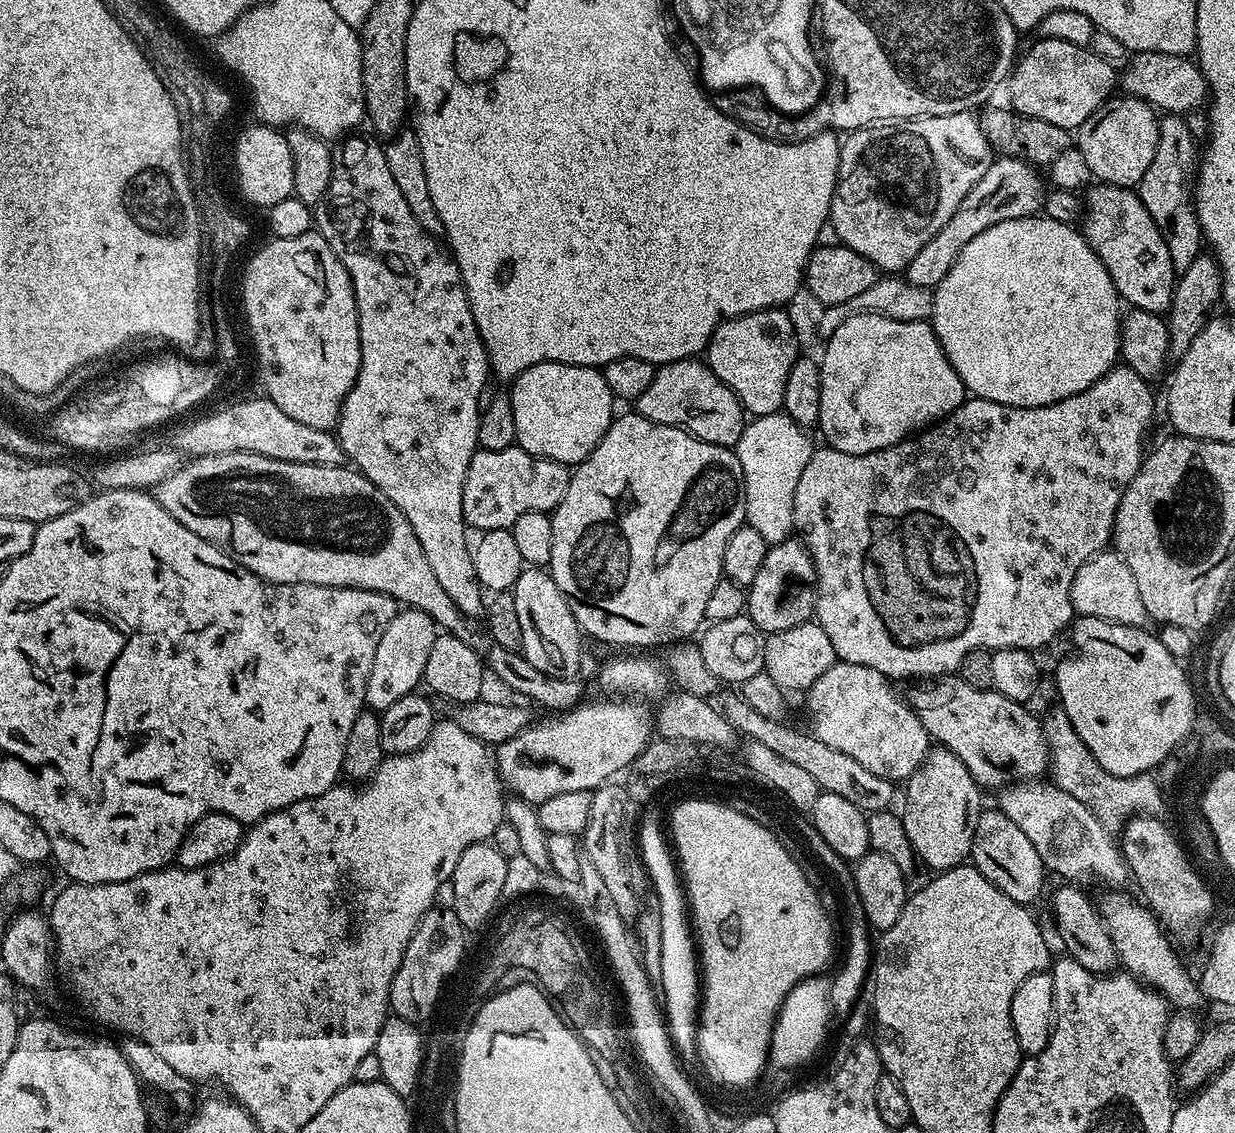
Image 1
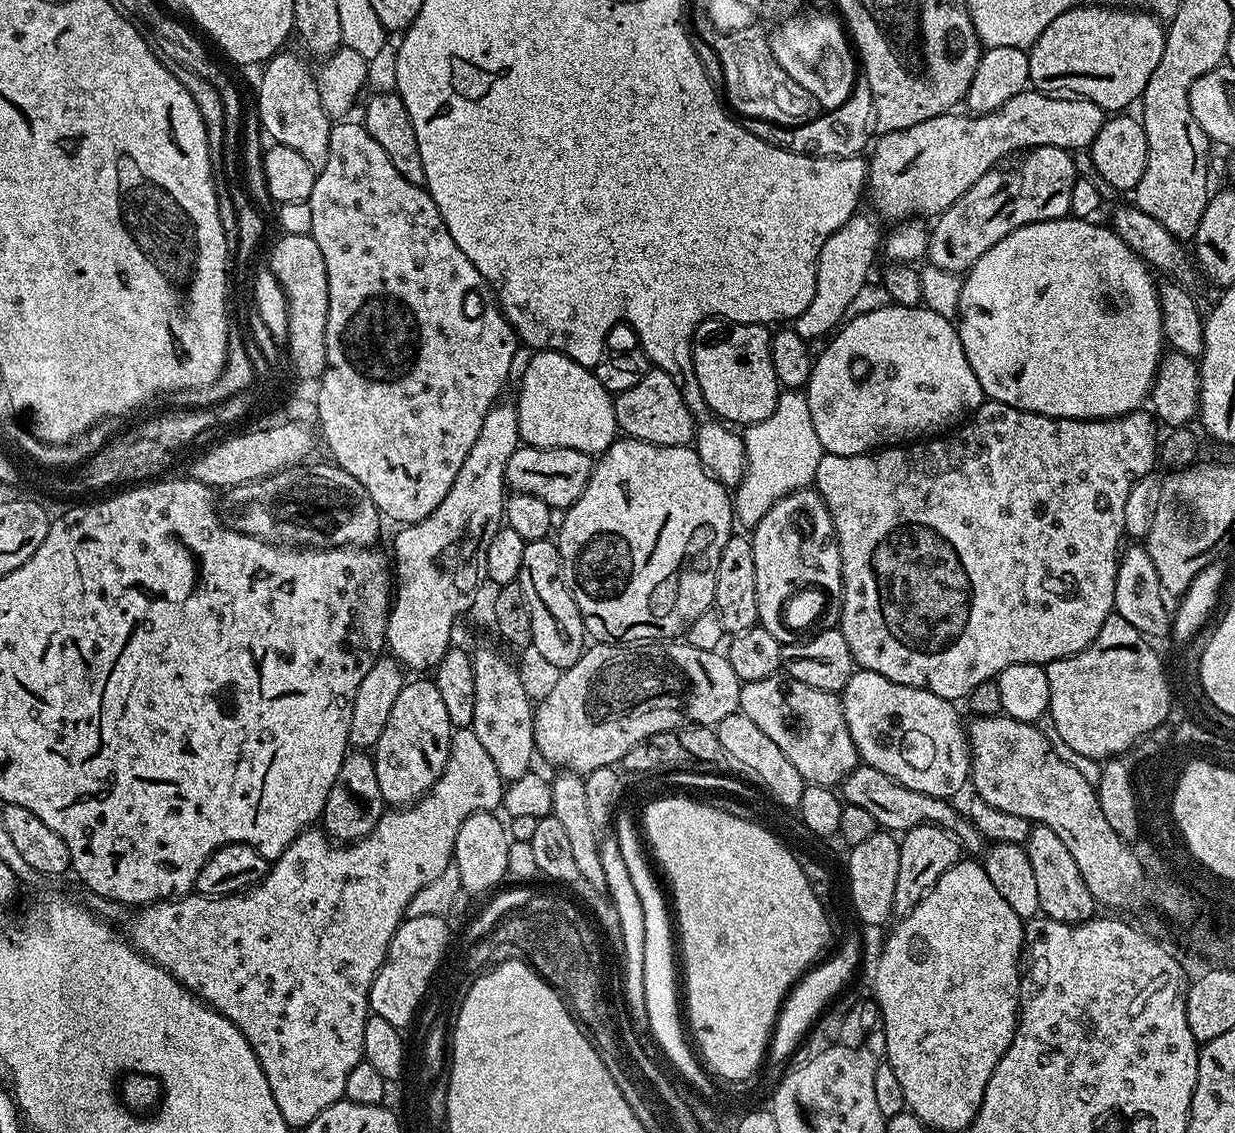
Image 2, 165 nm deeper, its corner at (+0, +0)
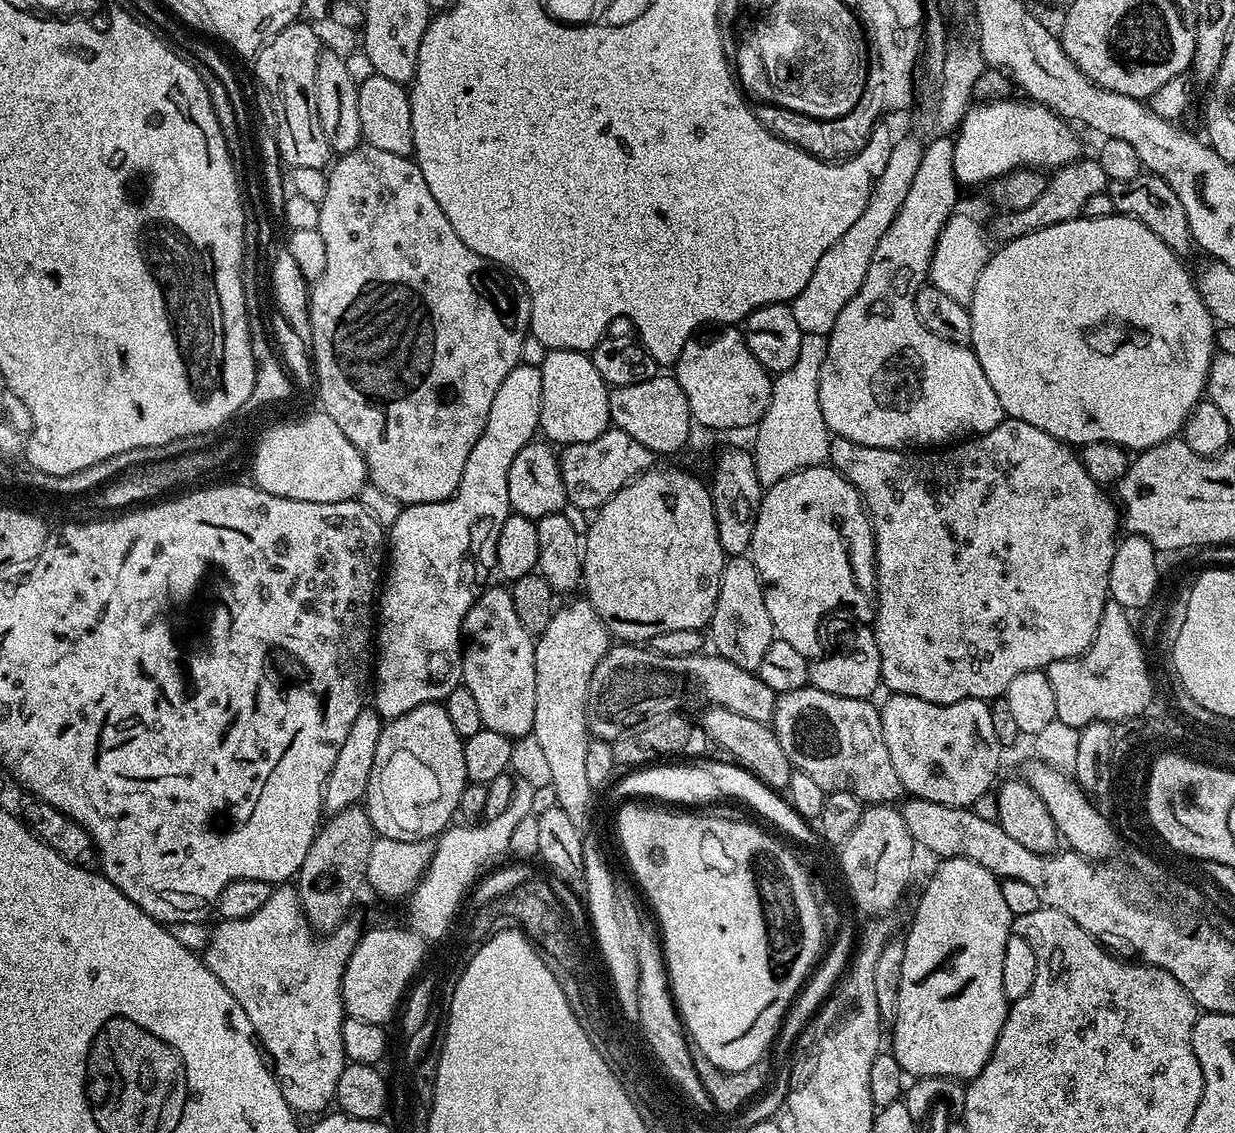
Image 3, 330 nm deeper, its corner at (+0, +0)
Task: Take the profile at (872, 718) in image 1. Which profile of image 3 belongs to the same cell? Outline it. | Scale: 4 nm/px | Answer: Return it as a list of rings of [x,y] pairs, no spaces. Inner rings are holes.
[[[892,694],[887,698],[885,704],[879,705],[882,738],[886,738],[894,774],[898,774],[909,797],[917,796],[942,806],[972,808],[975,800],[993,791],[1002,749],[994,734],[989,701],[935,704],[913,696]]]

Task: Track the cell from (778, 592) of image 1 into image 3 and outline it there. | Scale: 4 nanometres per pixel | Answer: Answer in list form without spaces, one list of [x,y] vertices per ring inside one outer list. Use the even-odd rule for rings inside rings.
[[[821,466],[808,469],[800,469],[796,473],[790,473],[778,482],[774,482],[766,488],[763,498],[760,500],[760,509],[758,518],[754,522],[754,534],[752,535],[752,547],[750,555],[754,566],[760,575],[760,581],[764,587],[764,601],[766,602],[766,611],[770,614],[772,631],[782,642],[794,646],[798,654],[815,658],[821,655],[820,648],[820,619],[827,612],[832,612],[835,608],[849,608],[856,616],[864,616],[873,611],[876,602],[876,574],[874,571],[874,557],[876,554],[876,545],[872,538],[872,521],[868,512],[864,509],[864,500],[858,494],[858,490],[848,481],[842,473],[836,471],[831,466]]]

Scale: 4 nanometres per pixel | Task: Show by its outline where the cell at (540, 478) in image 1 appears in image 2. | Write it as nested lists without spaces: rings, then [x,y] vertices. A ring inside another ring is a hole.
[[[521,446],[514,450],[514,454],[510,454],[504,478],[512,492],[534,494],[534,498],[542,498],[542,502],[546,502],[553,510],[566,510],[578,499],[582,490],[586,490],[593,467],[593,457],[586,452]]]

